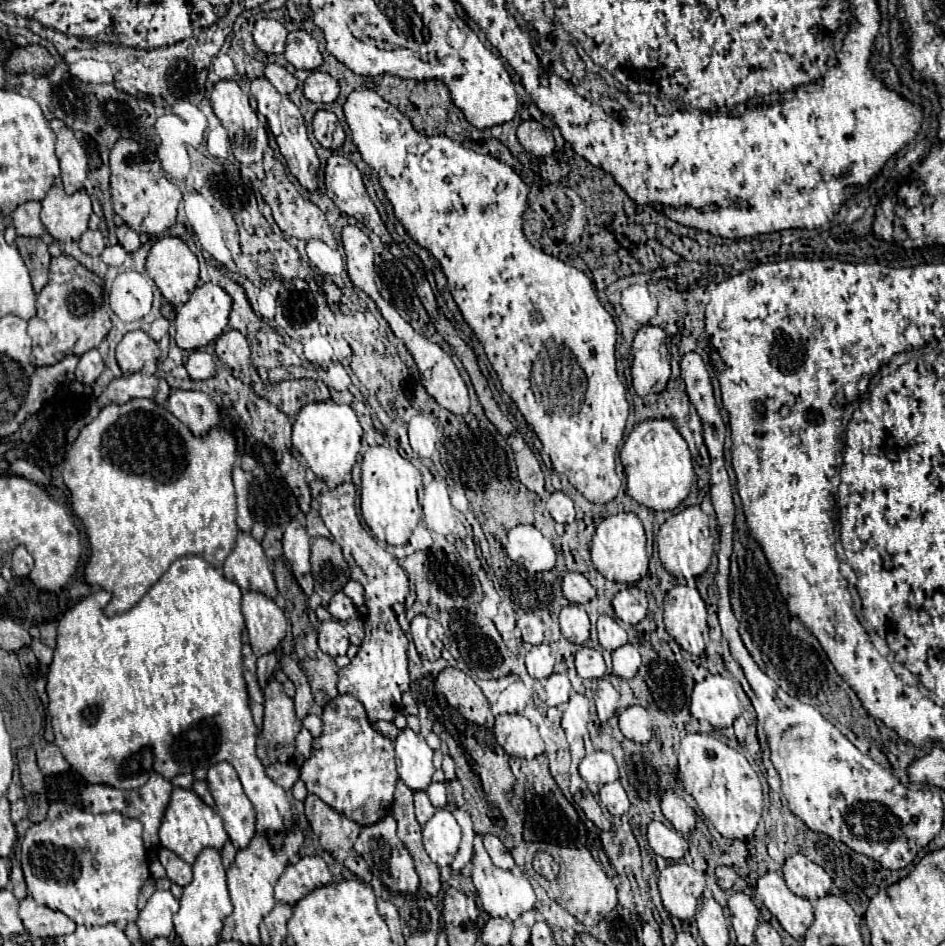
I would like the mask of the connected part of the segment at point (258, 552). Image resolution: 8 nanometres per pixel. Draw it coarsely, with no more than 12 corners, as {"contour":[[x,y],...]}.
{"contour":[[239,532],[224,575],[241,590],[275,598],[261,544]]}

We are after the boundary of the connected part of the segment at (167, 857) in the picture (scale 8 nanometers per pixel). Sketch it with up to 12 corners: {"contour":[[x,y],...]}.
{"contour":[[159,848],[167,878],[179,886],[191,882],[191,866],[175,852]]}

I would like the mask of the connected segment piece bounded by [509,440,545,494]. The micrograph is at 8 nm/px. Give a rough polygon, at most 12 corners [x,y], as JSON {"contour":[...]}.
{"contour":[[509,442],[521,484],[543,494],[539,460],[525,442]]}

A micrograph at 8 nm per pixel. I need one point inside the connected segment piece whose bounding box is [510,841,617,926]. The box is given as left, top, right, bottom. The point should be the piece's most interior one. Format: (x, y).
(581, 887)

